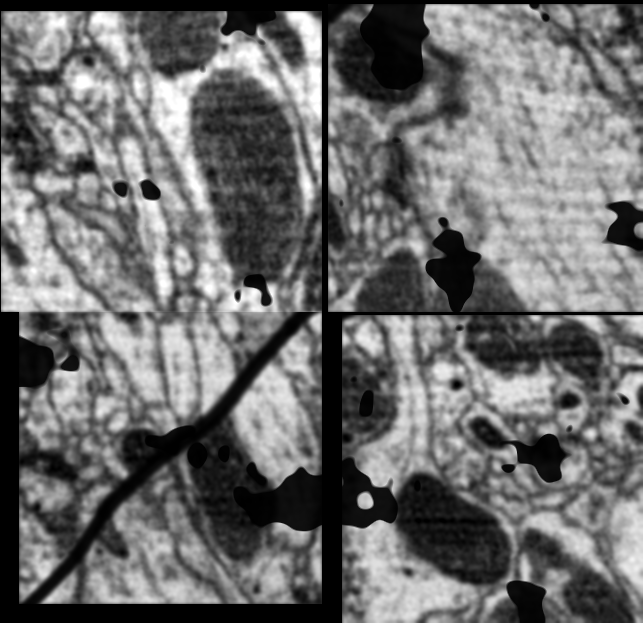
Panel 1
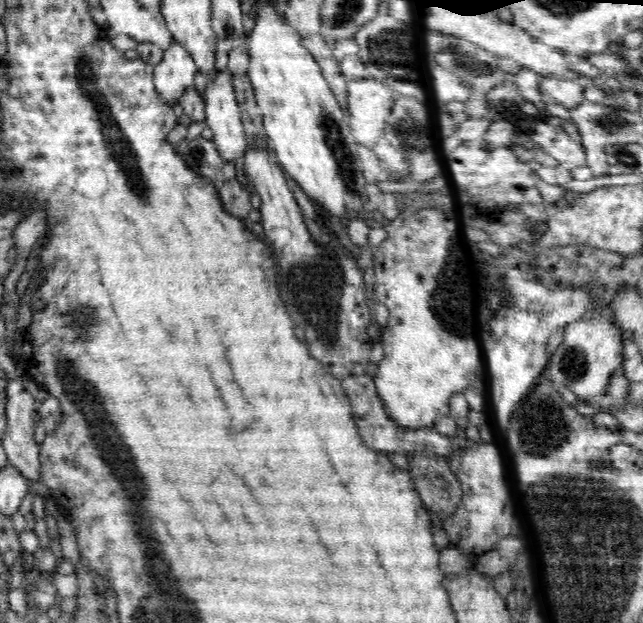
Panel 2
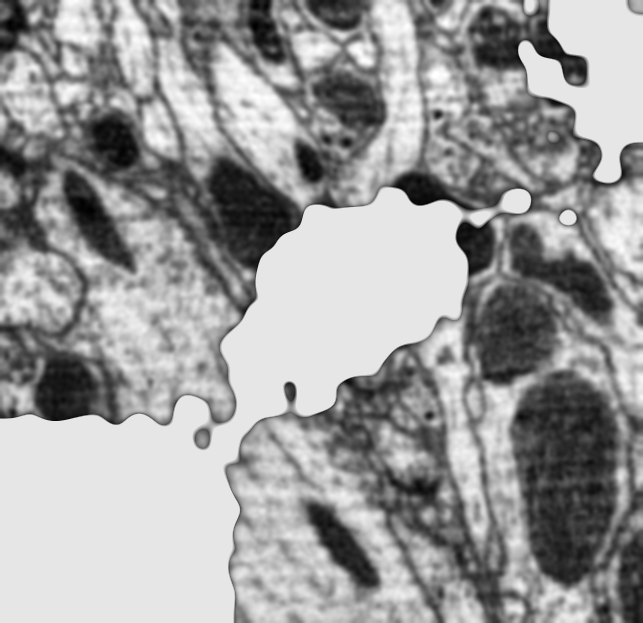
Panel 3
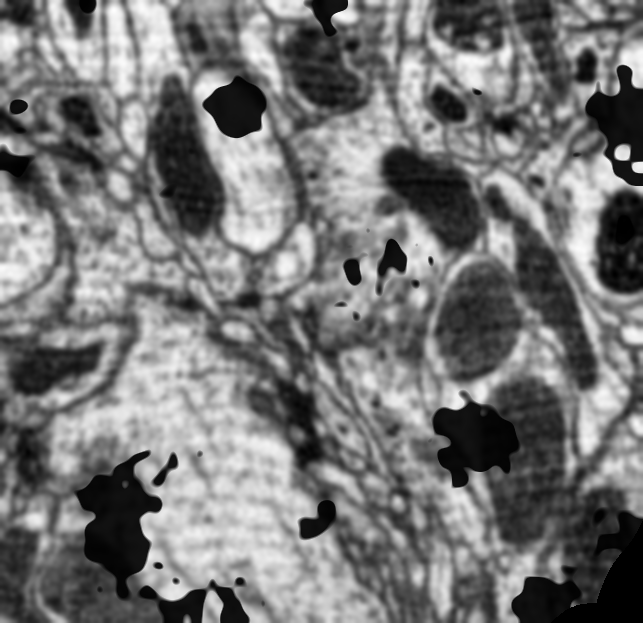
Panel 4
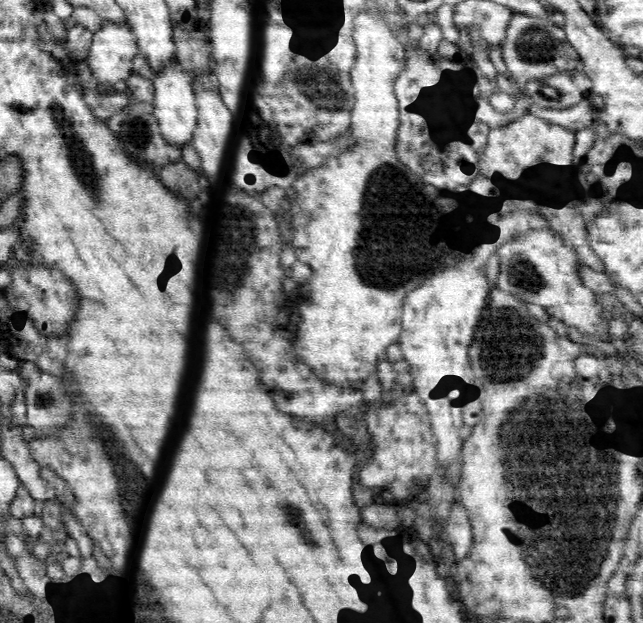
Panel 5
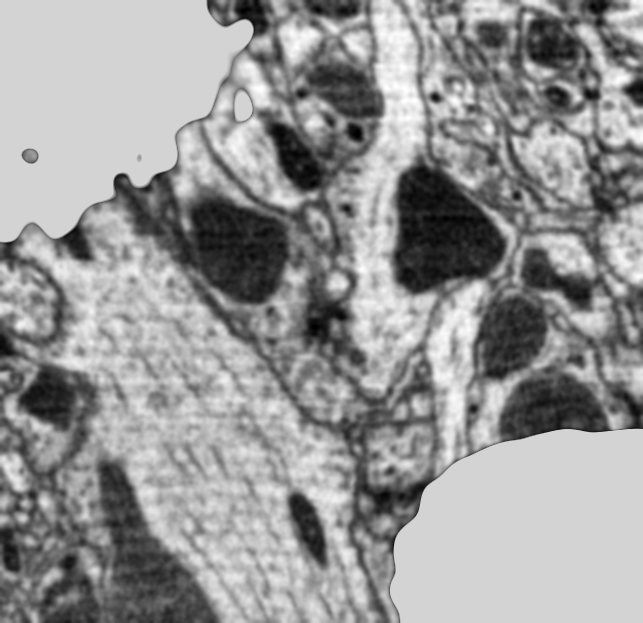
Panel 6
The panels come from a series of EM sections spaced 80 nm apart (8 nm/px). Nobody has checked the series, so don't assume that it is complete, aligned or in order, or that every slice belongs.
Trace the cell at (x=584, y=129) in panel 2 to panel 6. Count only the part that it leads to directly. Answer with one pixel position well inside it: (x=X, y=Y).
(x=549, y=47)

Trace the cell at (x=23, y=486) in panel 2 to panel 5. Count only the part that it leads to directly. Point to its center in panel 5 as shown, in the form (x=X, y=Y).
(x=0, y=484)

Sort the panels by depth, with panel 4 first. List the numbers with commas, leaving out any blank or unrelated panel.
4, 1, 3, 6, 5, 2

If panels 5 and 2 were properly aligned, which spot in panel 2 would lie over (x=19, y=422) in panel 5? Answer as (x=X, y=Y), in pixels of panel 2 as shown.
(x=29, y=437)

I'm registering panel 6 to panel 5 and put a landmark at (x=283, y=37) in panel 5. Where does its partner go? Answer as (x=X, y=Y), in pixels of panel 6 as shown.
(x=303, y=37)

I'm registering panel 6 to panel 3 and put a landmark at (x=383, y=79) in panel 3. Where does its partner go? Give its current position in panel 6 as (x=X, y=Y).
(x=380, y=67)

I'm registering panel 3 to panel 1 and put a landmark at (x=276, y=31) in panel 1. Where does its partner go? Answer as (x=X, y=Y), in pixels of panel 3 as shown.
(x=613, y=334)

